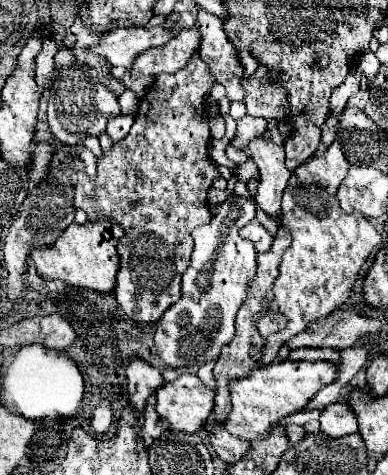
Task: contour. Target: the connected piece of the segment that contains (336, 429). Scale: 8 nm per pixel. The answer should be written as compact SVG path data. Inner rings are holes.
M344 403L328 405L320 415L320 425L322 425L322 431L330 437L344 437L358 431L356 415Z

